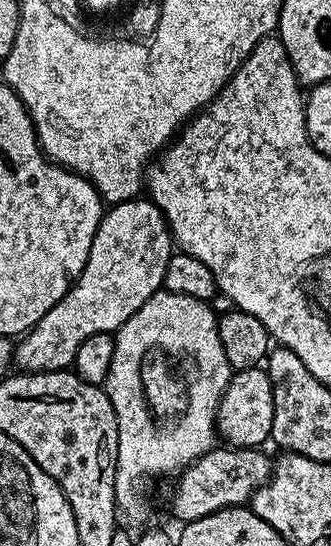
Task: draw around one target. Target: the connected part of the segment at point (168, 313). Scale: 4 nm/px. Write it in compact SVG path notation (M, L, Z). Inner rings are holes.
M164 290L156 292L123 326L117 329L113 336L115 354L111 357L111 370L103 385L105 393L111 398L111 406L115 406L115 418L119 430L119 450L117 451L117 473L115 474L115 494L117 506L131 519L137 520L145 512L145 496L141 491L145 488L149 476L165 476L168 472L180 473L187 465L199 459L205 452L215 447L215 425L217 423L217 407L221 395L229 385L231 369L227 362L227 354L223 354L223 342L219 342L216 311L209 309L210 305L204 300L187 298L187 294L175 294ZM149 344L169 344L169 348L201 348L201 380L197 380L197 396L193 396L193 408L189 408L189 420L185 420L185 432L173 432L173 436L161 436L153 424L149 424L149 416L141 412L141 388L137 388L137 360L141 360L141 352L149 348Z

